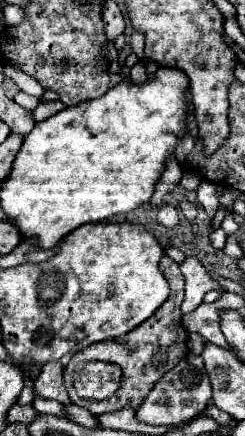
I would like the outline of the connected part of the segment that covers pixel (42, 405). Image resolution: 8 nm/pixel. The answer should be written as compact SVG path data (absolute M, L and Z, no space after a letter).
M34 391L34 407L36 407L36 411L40 411L40 413L54 413L54 415L64 417L64 407L62 407L62 403L44 399L44 397L40 397L36 391Z

